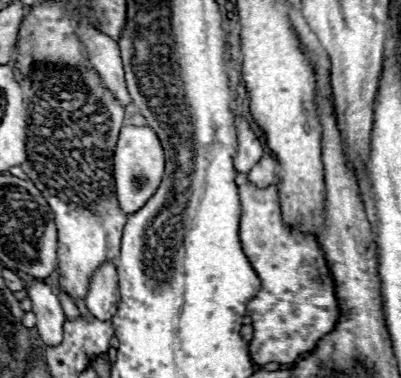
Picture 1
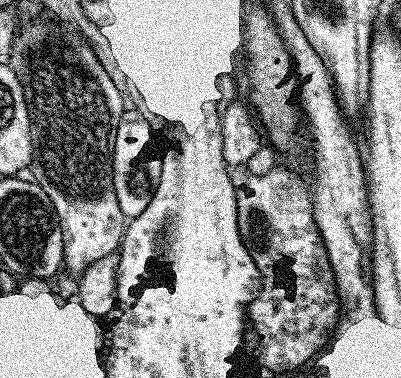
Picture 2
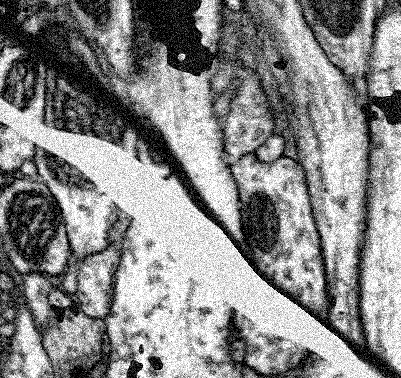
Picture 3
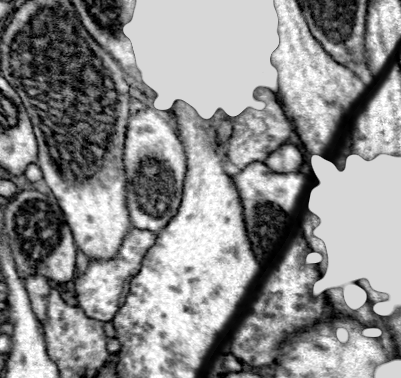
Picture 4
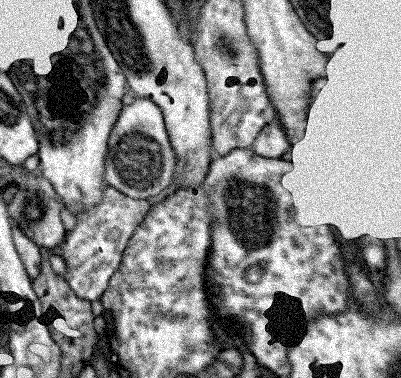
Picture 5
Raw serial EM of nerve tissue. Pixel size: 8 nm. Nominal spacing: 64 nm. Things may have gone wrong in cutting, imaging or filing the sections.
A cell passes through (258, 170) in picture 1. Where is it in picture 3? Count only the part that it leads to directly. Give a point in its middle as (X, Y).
(272, 150)

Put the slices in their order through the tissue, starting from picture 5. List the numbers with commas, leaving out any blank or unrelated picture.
5, 4, 3, 2, 1

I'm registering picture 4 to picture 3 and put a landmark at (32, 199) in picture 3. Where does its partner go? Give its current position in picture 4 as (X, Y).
(36, 207)

